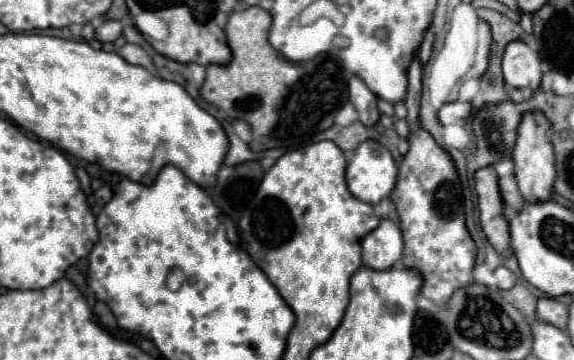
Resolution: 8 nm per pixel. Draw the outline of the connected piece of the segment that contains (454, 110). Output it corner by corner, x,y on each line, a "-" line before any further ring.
451,102
439,108
441,124
465,124
471,114
471,102

